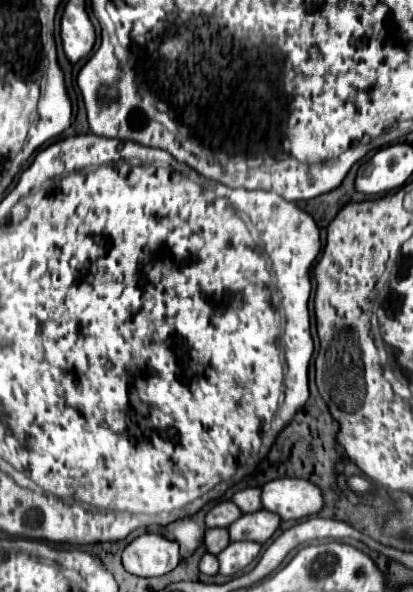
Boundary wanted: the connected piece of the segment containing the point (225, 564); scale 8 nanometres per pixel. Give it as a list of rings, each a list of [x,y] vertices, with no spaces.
[[[237,541],[229,543],[219,555],[219,573],[221,575],[235,575],[237,571],[245,569],[261,551],[259,543],[253,541]]]

